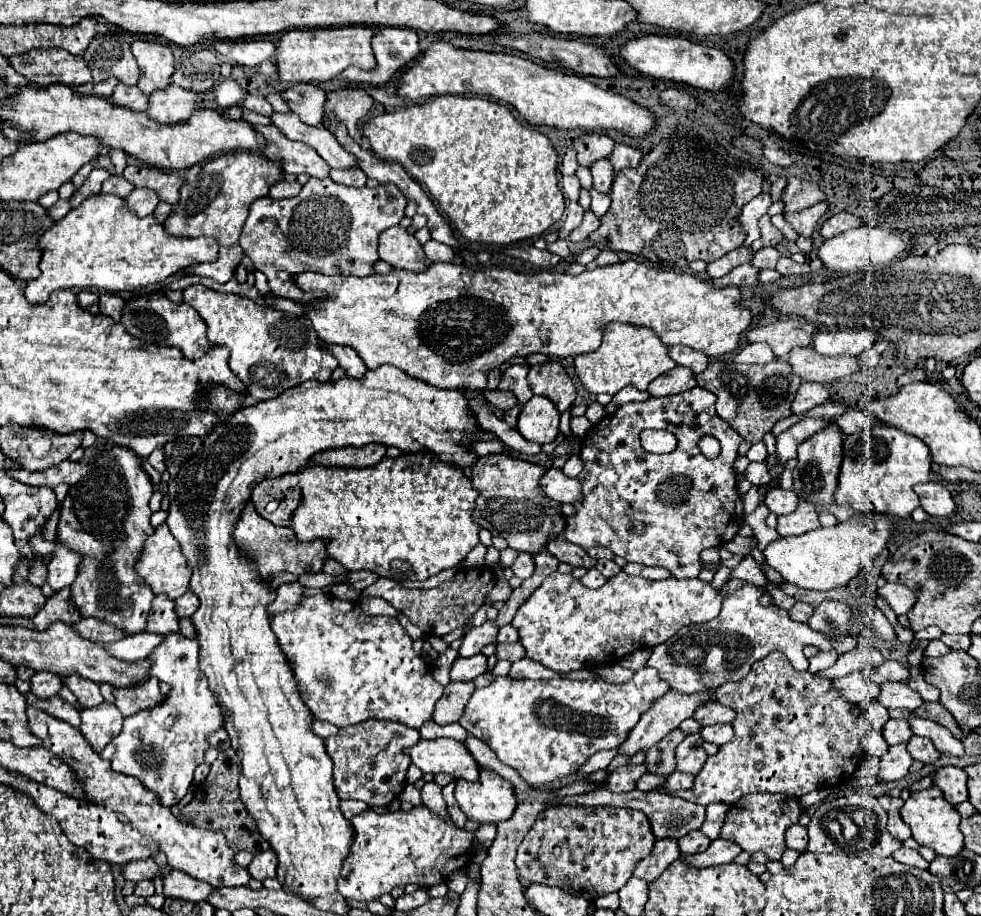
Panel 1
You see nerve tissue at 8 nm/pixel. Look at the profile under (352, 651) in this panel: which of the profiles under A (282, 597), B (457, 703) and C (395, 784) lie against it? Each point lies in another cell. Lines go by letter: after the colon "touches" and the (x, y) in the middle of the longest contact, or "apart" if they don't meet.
A: touches (289, 610)
B: touches (436, 702)
C: touches (381, 718)

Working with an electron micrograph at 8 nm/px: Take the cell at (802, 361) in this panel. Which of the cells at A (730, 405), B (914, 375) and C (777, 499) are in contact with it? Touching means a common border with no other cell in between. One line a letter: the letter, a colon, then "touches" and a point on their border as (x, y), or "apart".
A: touches (792, 371)
B: apart
C: apart

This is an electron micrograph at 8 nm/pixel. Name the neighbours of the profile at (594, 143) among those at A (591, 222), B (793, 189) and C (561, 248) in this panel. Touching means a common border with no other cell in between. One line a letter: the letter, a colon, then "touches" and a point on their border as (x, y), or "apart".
A: apart
B: apart
C: apart

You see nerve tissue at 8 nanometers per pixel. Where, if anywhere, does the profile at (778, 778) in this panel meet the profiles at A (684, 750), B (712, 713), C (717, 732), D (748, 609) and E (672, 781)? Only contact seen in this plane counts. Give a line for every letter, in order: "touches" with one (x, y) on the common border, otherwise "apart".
A: touches (702, 766)
B: touches (727, 706)
C: touches (731, 738)
D: touches (763, 658)
E: touches (687, 788)

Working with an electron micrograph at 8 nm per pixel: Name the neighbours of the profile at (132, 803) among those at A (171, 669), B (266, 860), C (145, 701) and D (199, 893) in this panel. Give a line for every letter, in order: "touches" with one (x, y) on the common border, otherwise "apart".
A: touches (136, 778)
B: touches (249, 872)
C: apart
D: touches (194, 877)

